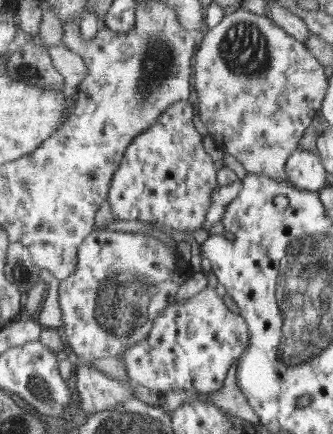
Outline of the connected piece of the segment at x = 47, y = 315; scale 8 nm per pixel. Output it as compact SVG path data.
M38 268L39 278L49 285L44 305L42 305L42 309L38 315L39 326L43 328L63 329L64 320L62 319L61 300L59 297L61 282L54 278L46 269Z

